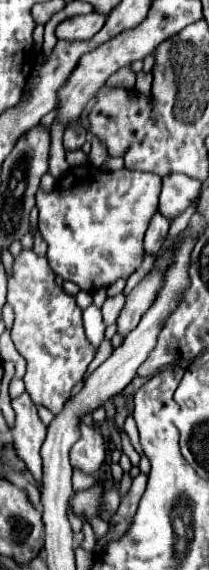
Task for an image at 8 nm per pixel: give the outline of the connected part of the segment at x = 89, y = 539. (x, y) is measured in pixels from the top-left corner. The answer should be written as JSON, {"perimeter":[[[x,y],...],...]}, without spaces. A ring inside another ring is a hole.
{"perimeter":[[[83,524],[81,532],[83,532],[81,548],[83,548],[83,550],[87,550],[87,552],[93,552],[93,550],[95,550],[95,544],[97,544],[97,538],[95,538],[95,534],[93,534],[91,526],[89,526],[89,524]]]}

